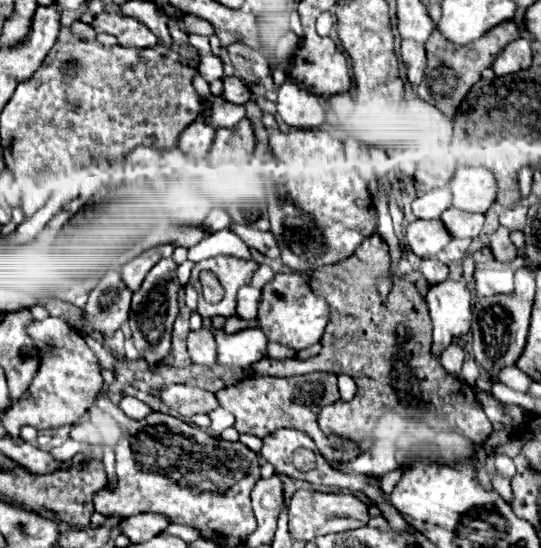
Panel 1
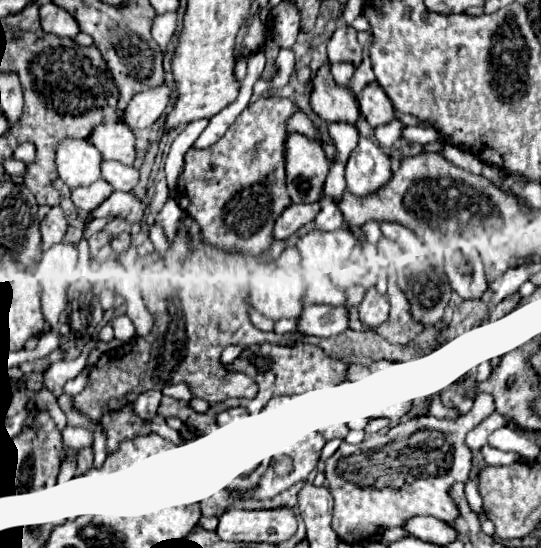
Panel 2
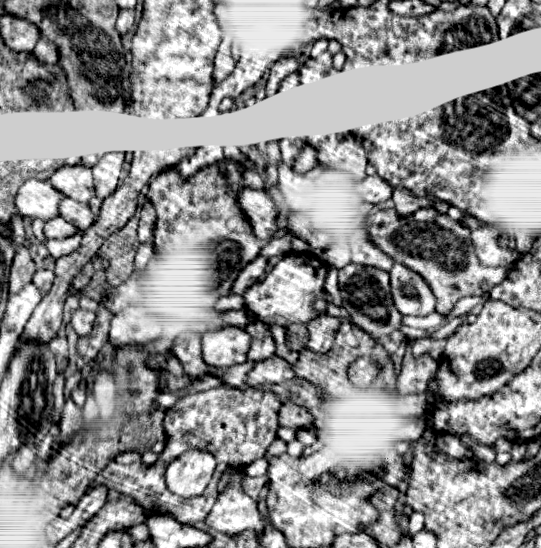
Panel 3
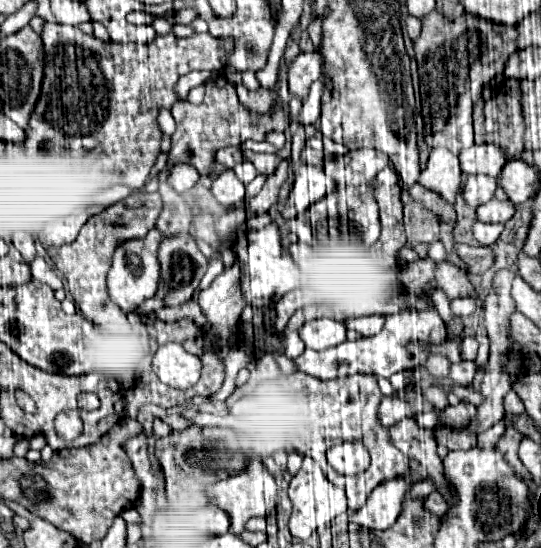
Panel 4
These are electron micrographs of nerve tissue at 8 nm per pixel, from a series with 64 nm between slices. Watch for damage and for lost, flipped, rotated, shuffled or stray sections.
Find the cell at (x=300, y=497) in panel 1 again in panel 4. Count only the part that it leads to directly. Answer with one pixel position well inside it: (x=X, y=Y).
(x=384, y=508)

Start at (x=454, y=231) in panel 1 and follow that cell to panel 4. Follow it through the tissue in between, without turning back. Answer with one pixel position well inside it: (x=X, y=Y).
(x=497, y=211)

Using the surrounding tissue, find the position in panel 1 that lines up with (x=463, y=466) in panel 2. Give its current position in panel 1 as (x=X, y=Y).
(x=123, y=461)

